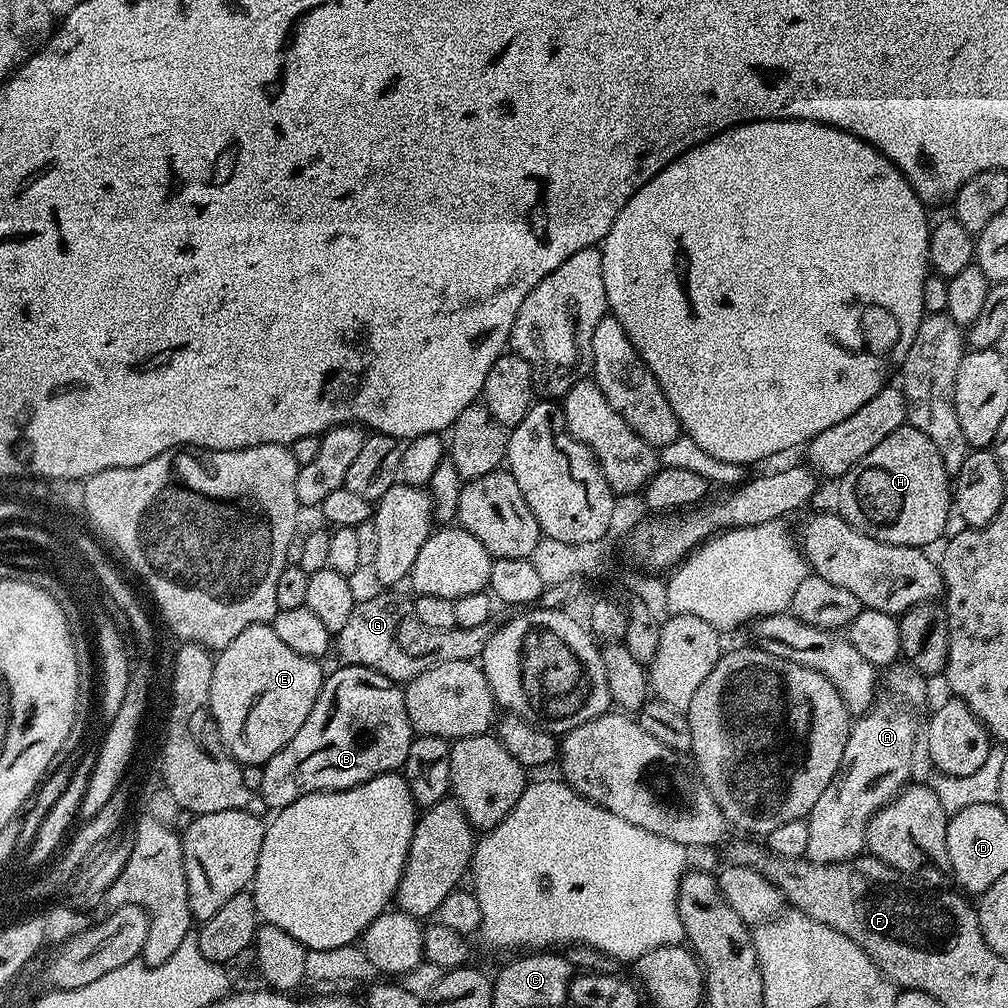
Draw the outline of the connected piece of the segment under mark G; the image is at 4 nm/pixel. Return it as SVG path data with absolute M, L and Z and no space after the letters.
M388 590L370 601L357 603L350 618L346 621L346 626L342 626L342 630L335 633L334 652L341 656L344 664L366 666L391 680L407 682L418 678L418 674L422 674L422 670L430 670L430 666L442 666L442 662L479 661L481 654L486 650L486 642L490 642L493 631L491 623L450 629L434 629L426 626L418 618L413 601L407 595L399 595L395 591Z

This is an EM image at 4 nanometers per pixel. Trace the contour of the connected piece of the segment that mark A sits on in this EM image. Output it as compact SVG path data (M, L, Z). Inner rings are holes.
M907 662L893 664L885 676L888 677L882 680L882 702L855 717L838 774L834 774L830 786L814 802L814 810L806 818L810 826L806 857L819 864L840 864L861 855L866 848L864 839L870 818L909 783L912 755L916 752L912 715L927 702L929 681Z

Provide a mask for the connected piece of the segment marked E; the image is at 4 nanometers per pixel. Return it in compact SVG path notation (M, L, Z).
M271 623L246 626L246 630L242 630L242 634L238 634L238 638L234 638L234 642L230 642L230 646L219 649L218 655L215 657L212 665L210 706L212 707L212 717L216 723L216 728L220 732L220 741L237 762L241 765L264 765L270 757L274 754L278 754L278 750L282 750L282 746L286 746L286 742L290 742L290 738L294 738L294 734L298 734L298 730L302 730L302 722L306 722L310 710L314 710L314 702L318 698L318 694L324 685L326 672L325 669L320 669L320 666L322 666L320 660L311 660L302 654L294 654L294 650L290 650L290 646L283 644L283 642L278 639L278 634L274 634Z

